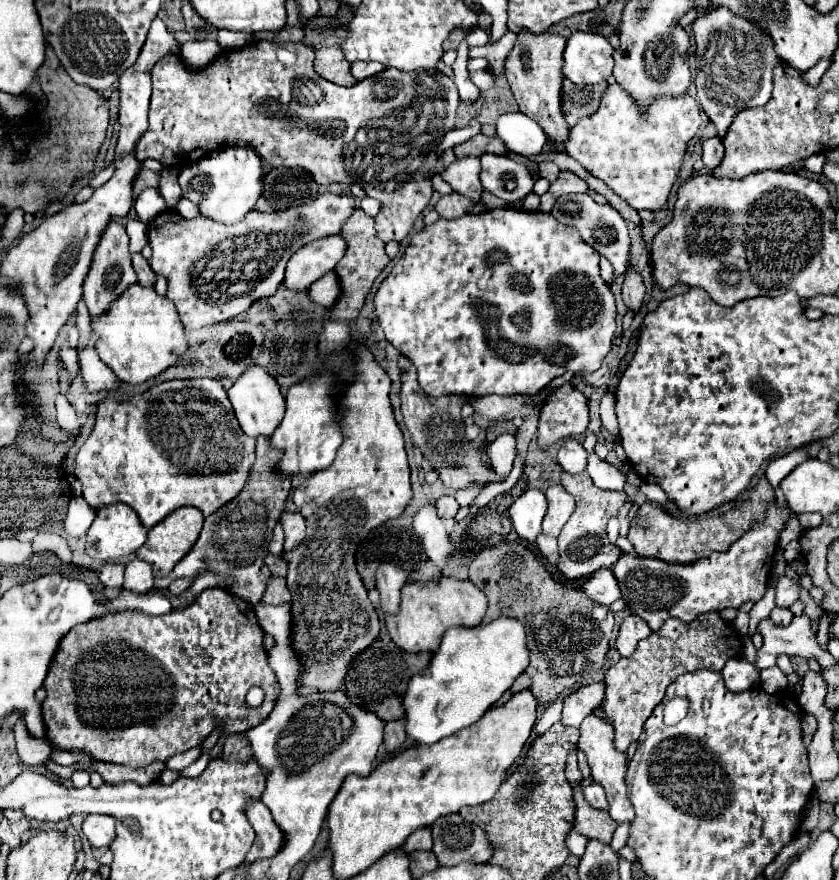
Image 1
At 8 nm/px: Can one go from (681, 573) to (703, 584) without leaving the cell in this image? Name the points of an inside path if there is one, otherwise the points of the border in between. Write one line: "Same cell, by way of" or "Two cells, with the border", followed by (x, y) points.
Same cell, by way of (692, 576)

